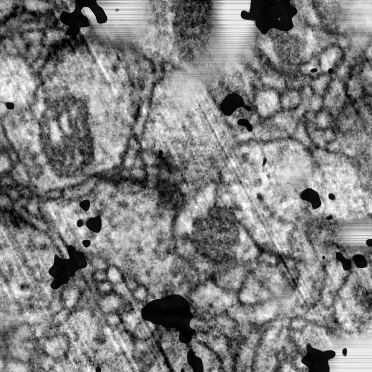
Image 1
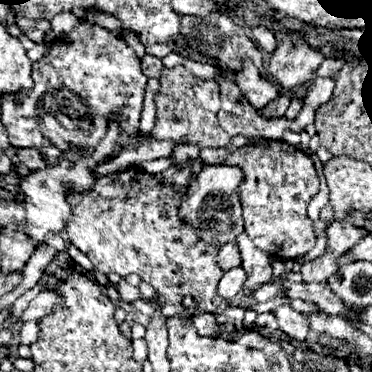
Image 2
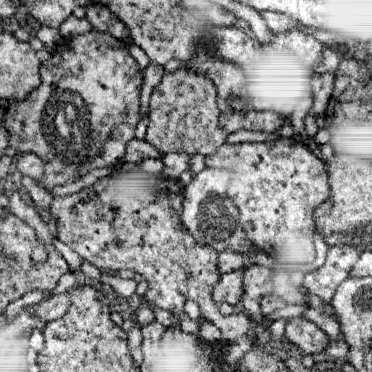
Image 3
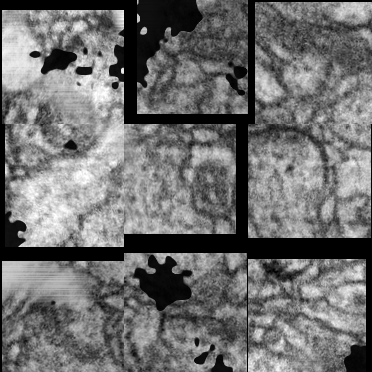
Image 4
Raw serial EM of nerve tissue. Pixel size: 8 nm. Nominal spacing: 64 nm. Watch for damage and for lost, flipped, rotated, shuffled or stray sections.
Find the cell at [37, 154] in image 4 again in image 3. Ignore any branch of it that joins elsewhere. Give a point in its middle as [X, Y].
[30, 166]

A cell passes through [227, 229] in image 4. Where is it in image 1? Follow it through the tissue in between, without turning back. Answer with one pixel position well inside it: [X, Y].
[233, 281]

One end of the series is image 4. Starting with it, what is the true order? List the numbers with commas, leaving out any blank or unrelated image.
4, 2, 3, 1

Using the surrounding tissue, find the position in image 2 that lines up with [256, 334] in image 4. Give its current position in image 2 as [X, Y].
[248, 318]

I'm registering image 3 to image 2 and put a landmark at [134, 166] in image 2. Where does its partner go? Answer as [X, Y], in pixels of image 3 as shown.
[134, 165]

